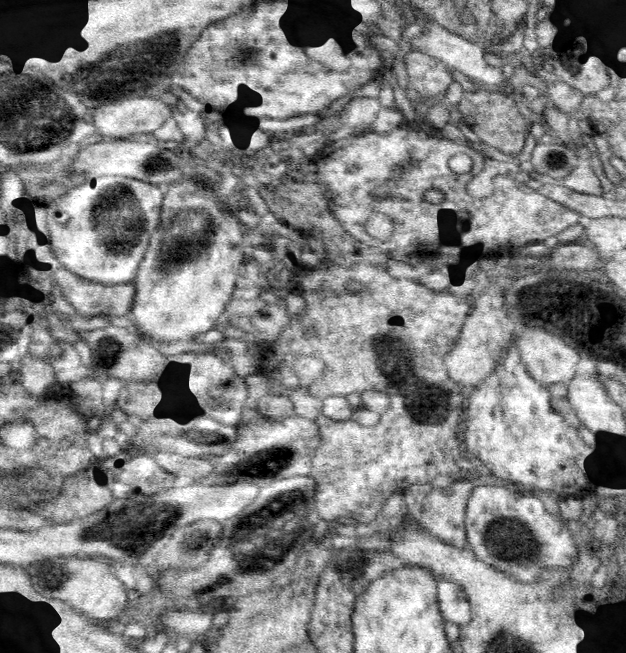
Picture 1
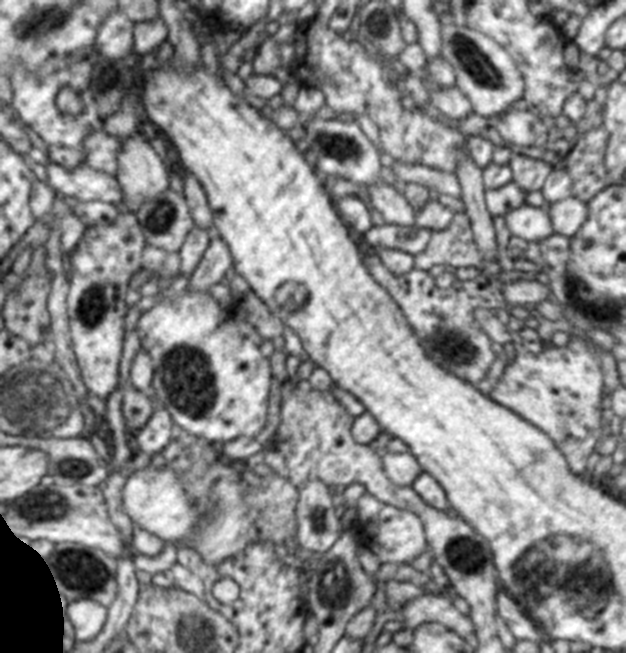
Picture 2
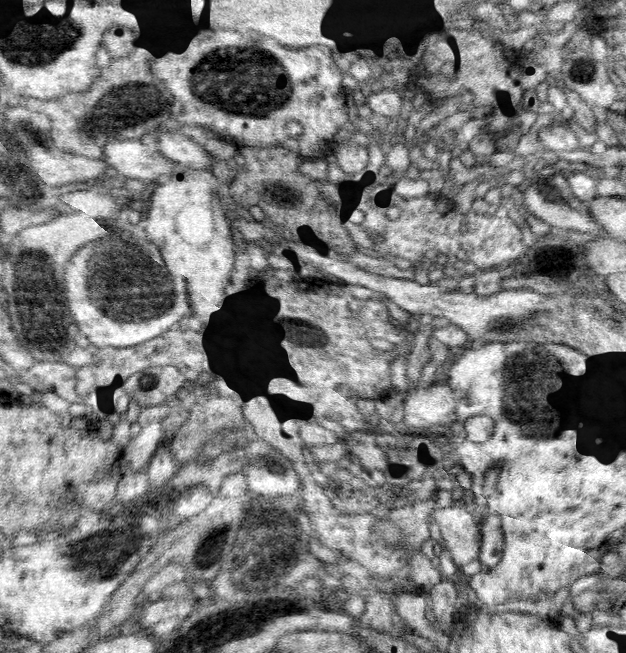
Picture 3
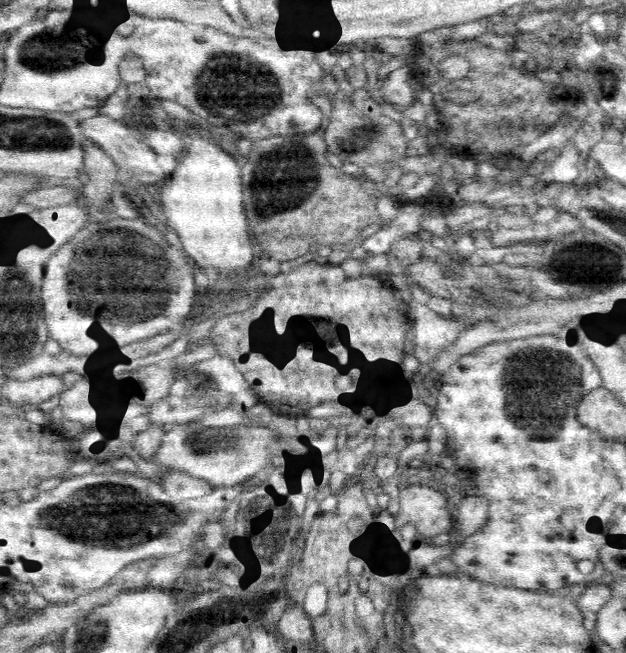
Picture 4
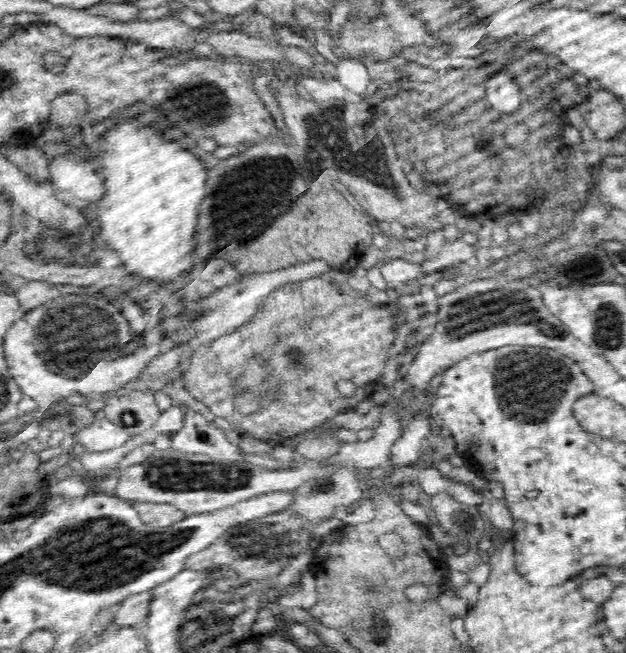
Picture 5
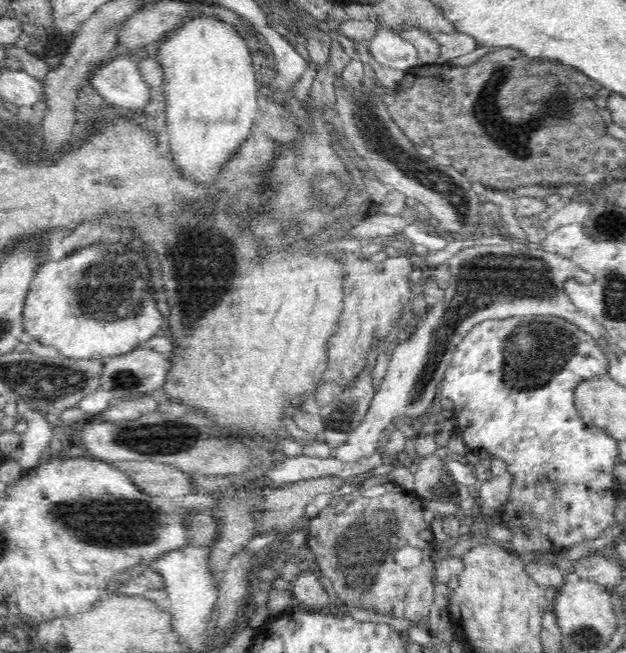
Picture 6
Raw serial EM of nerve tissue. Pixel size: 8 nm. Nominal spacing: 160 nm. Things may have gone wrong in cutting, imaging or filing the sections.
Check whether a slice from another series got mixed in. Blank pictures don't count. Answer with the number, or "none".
2

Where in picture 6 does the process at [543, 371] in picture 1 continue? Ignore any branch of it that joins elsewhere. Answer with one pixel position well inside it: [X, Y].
[604, 405]

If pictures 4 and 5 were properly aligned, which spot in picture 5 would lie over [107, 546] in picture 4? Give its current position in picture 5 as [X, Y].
[84, 590]

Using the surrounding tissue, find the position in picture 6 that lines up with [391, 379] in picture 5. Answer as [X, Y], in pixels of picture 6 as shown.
[399, 364]

